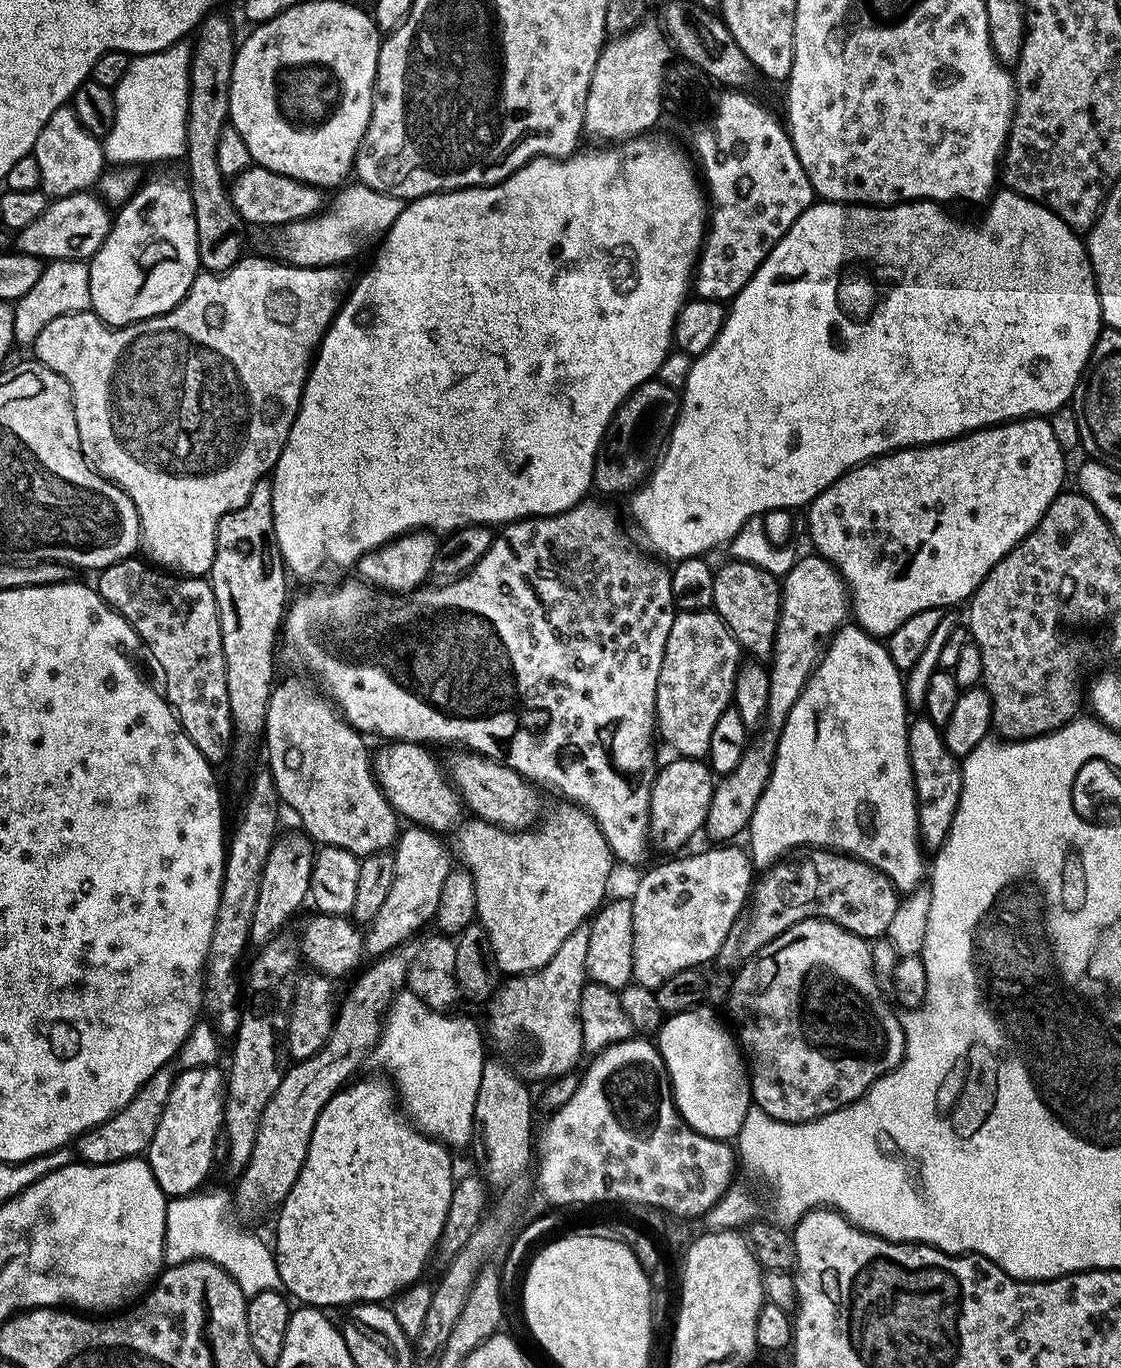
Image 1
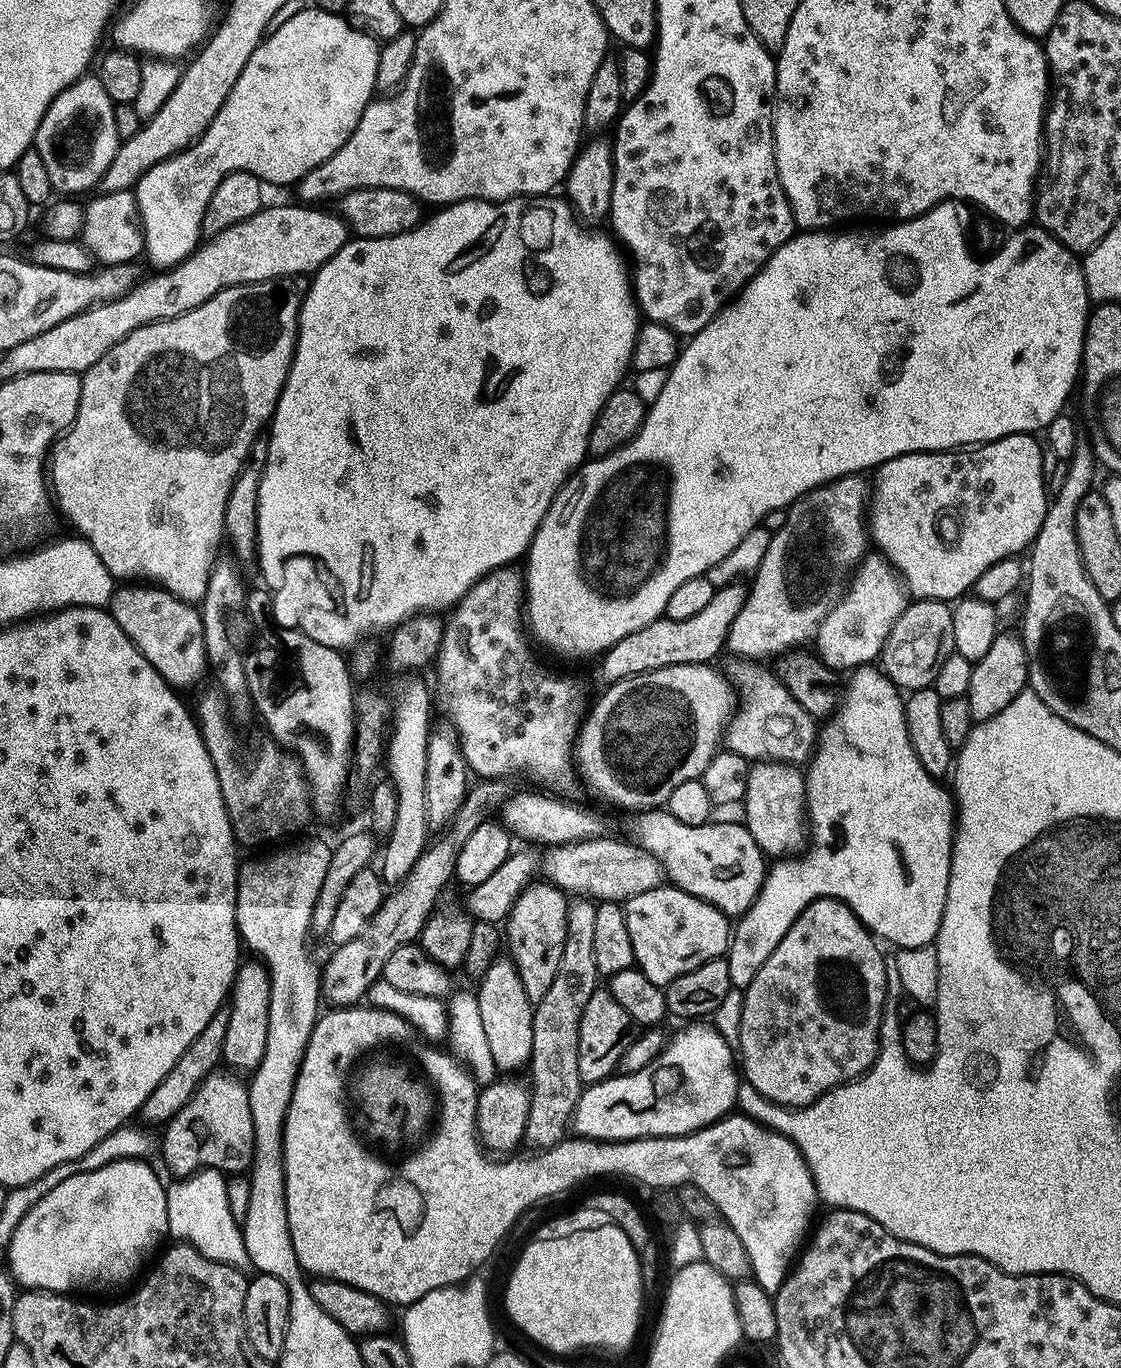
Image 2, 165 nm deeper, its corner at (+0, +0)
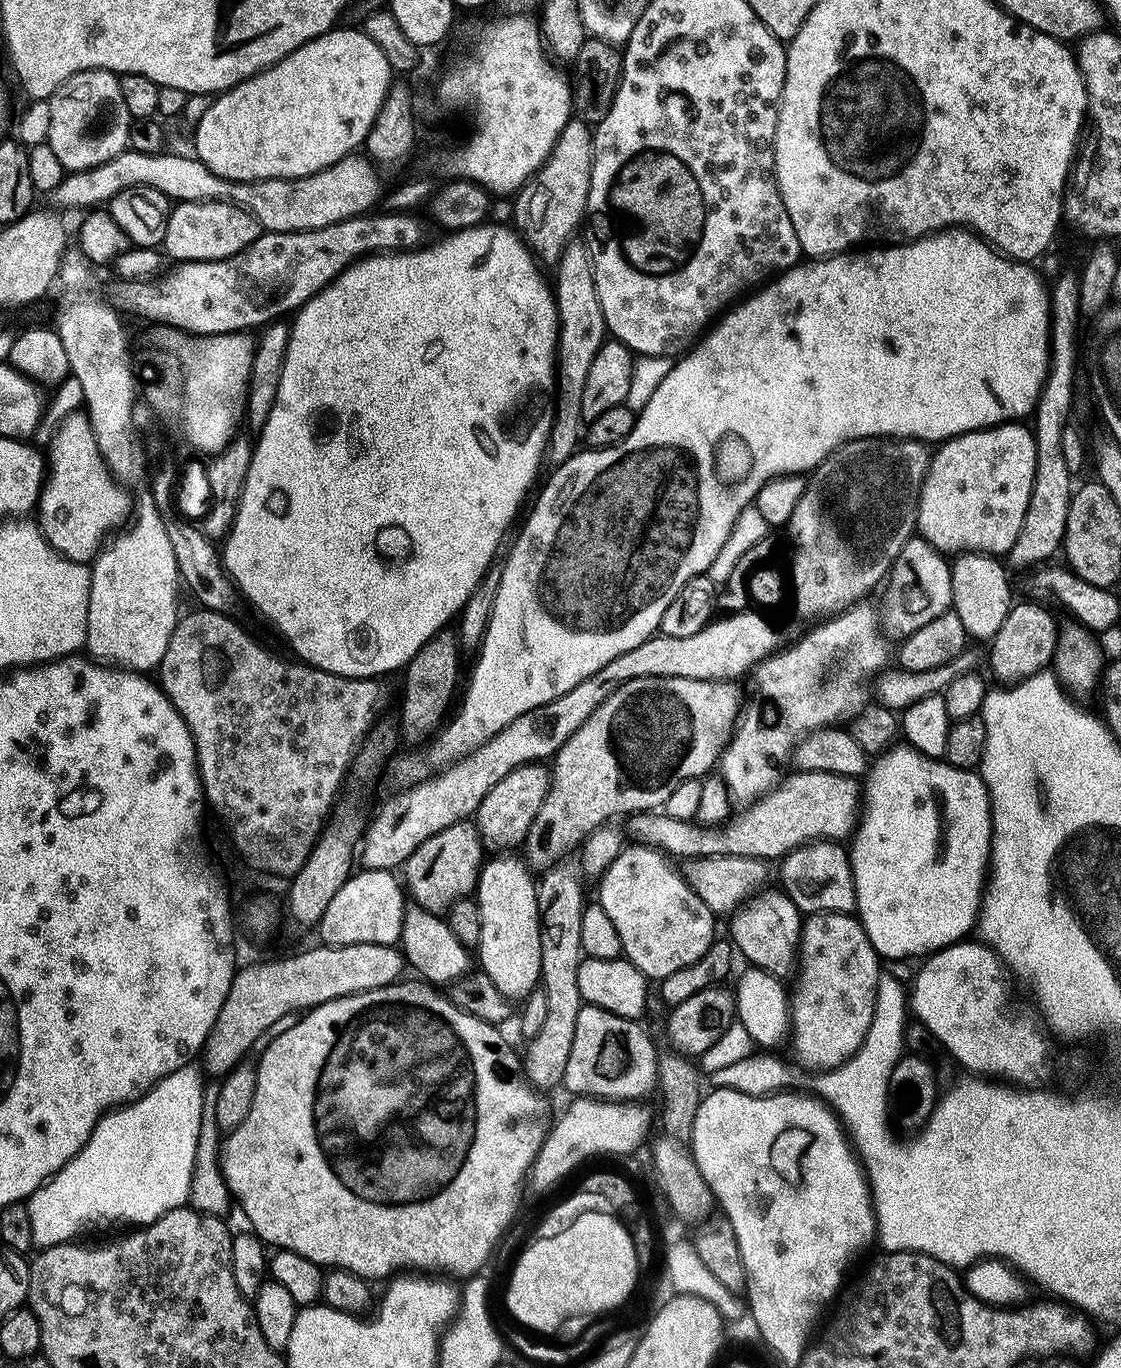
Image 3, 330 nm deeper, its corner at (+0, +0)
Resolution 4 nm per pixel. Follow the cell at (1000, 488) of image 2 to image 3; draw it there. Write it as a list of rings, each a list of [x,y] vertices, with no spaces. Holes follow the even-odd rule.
[[[1020,422],[997,424],[994,428],[981,428],[978,432],[967,432],[961,436],[953,436],[952,439],[943,441],[940,448],[931,453],[928,461],[928,473],[924,479],[924,485],[920,491],[920,505],[916,511],[916,527],[919,535],[926,542],[933,544],[938,551],[945,554],[959,554],[962,552],[987,552],[989,554],[1006,554],[1014,546],[1019,530],[1022,529],[1023,519],[1027,507],[1030,506],[1031,490],[1035,480],[1036,442],[1033,429]]]

